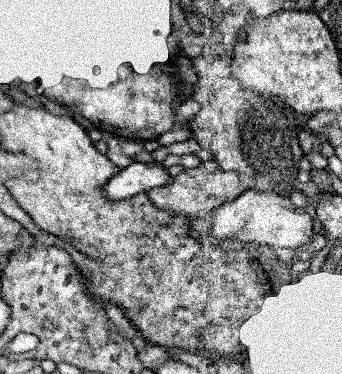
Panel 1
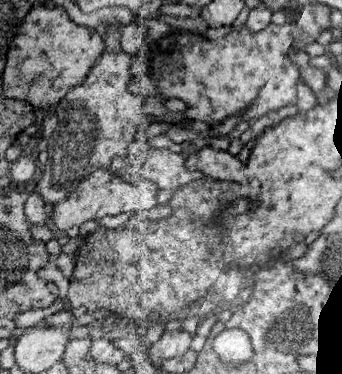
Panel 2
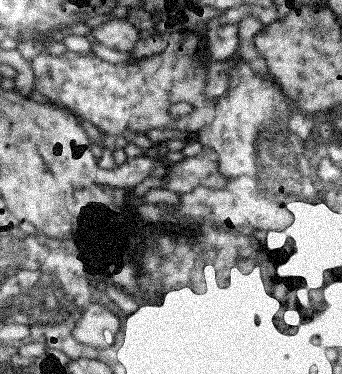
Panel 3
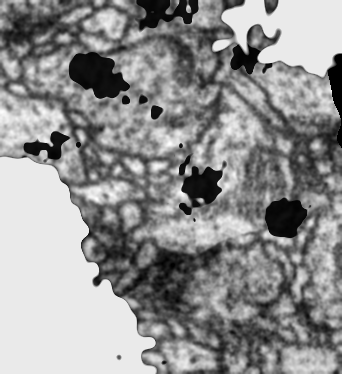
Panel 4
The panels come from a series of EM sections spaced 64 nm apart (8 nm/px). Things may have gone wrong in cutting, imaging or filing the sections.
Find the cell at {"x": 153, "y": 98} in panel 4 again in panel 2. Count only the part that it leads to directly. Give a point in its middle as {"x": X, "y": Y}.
{"x": 219, "y": 78}

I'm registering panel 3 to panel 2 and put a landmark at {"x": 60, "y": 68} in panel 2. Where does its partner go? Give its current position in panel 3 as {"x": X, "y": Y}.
{"x": 293, "y": 65}

